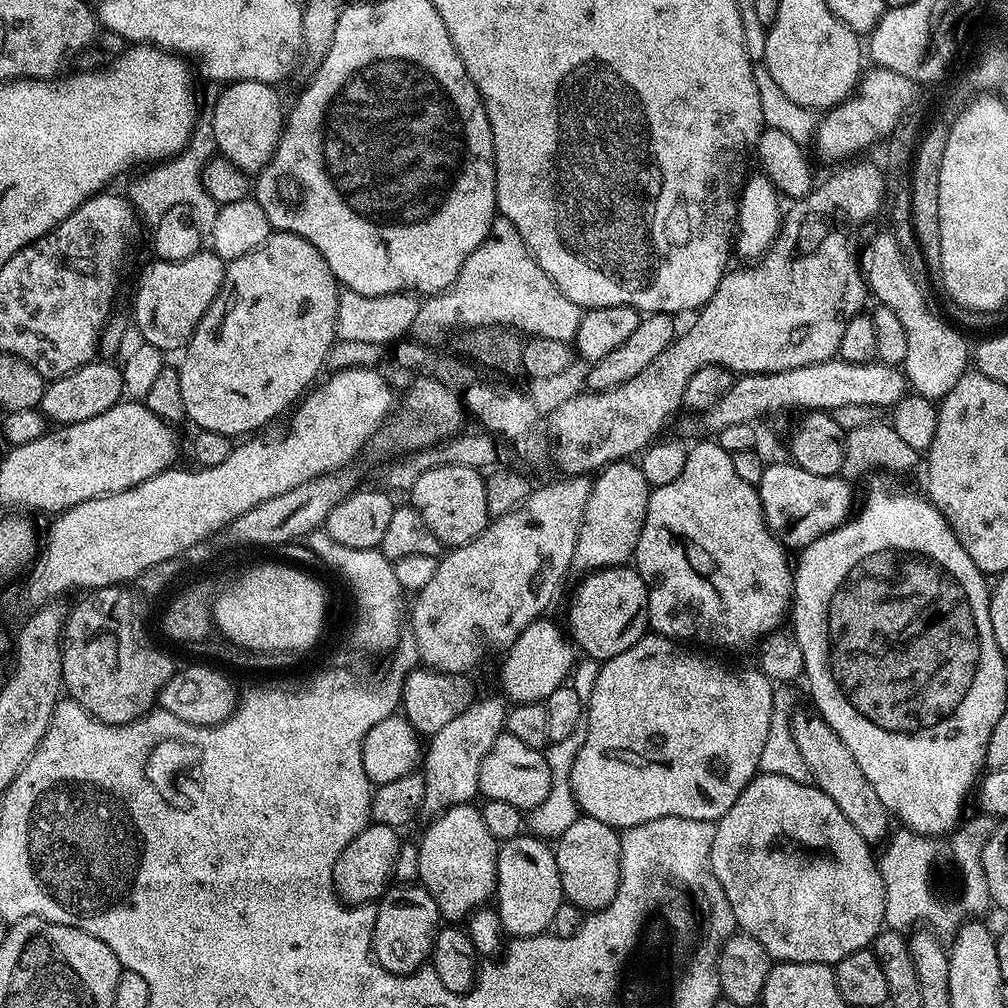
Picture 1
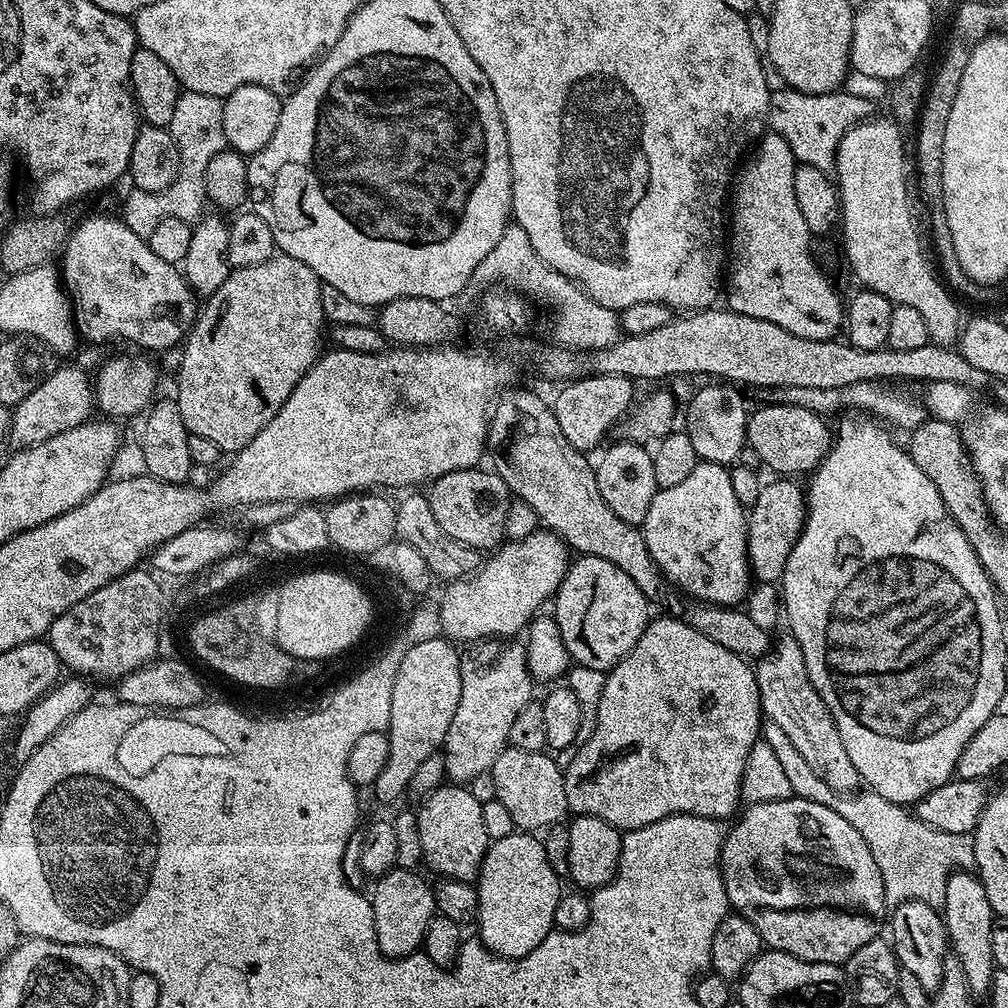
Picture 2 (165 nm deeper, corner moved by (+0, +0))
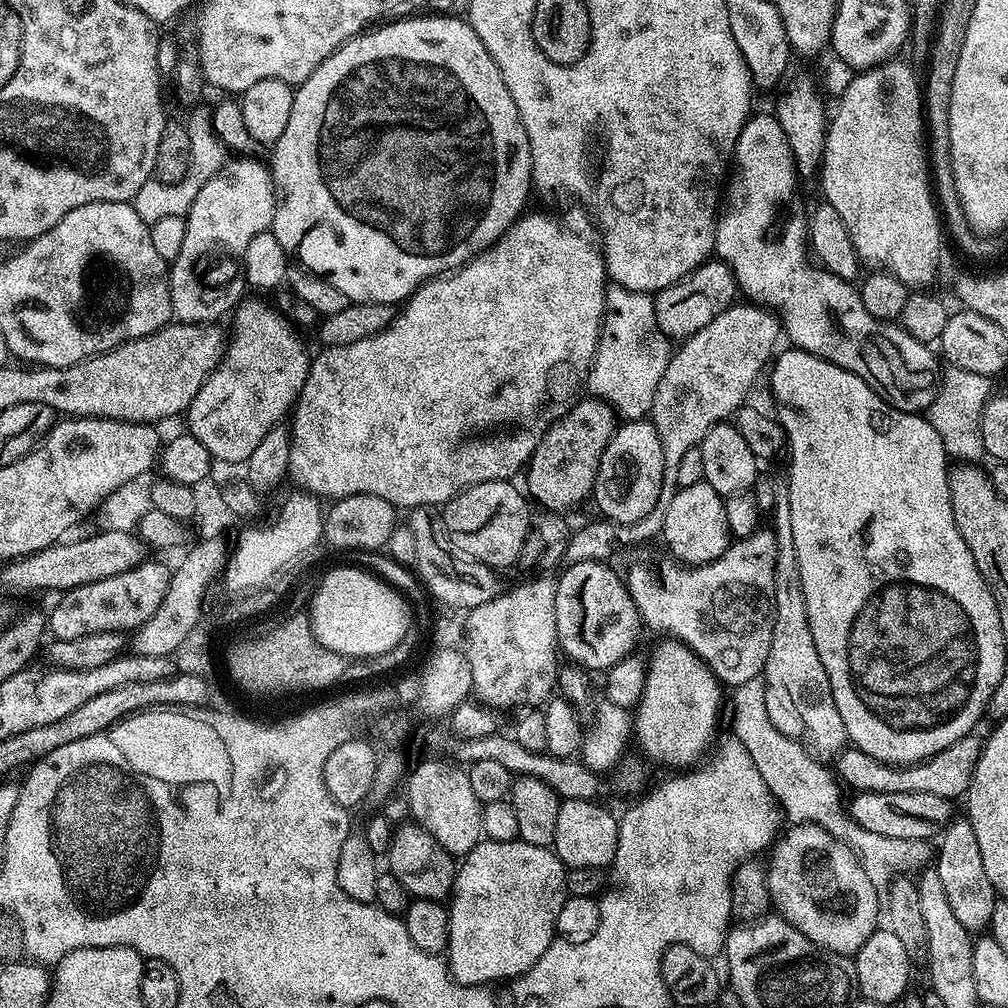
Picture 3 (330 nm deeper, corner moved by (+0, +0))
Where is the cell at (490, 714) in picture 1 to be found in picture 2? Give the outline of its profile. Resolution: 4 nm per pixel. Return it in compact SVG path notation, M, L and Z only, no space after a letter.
M492 638L487 642L468 646L464 657L458 660L460 670L460 697L458 710L454 710L454 718L450 718L448 727L442 732L442 755L444 757L445 777L453 784L467 785L470 780L477 778L483 772L491 772L498 754L509 747L508 735L510 726L522 706L533 703L532 686L534 679L528 670L525 645L512 644L516 642L501 642Z

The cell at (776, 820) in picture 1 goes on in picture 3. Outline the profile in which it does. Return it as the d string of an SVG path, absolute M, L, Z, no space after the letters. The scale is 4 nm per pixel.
M811 822L788 827L777 835L767 853L771 907L790 926L806 934L817 948L851 957L878 927L876 919L882 916L881 893L866 878L859 855L839 836Z

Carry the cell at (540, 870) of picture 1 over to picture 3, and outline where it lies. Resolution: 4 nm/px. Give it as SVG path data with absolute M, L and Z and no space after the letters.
M519 838L510 842L481 839L459 861L456 881L447 905L450 918L450 938L446 963L453 980L460 984L495 985L522 976L557 939L558 910L566 899L564 892L566 865L556 857L551 847L527 844Z

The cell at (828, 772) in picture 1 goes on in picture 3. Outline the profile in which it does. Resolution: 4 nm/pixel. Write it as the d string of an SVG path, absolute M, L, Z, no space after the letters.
M780 520L780 536L776 539L778 558L774 566L774 610L772 611L772 637L770 654L766 654L762 679L764 681L764 698L766 714L778 731L799 740L800 745L812 760L821 762L835 761L849 743L846 726L842 726L842 714L834 706L834 694L830 690L830 678L826 678L826 666L814 650L814 636L806 618L806 596L802 594L802 574L798 574L798 554L794 546L794 534L790 530L790 520Z

